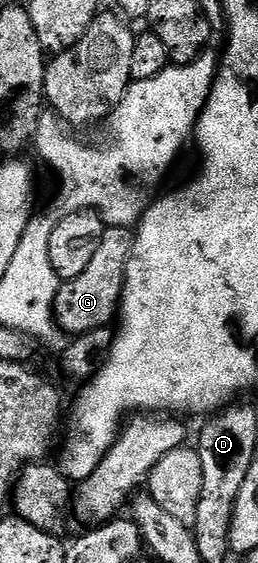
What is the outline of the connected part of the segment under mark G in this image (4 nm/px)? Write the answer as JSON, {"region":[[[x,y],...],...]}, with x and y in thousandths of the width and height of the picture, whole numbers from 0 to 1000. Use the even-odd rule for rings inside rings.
{"region":[[[457,398],[403,405],[391,417],[391,432],[376,432],[376,448],[360,451],[360,460],[345,460],[345,474],[329,474],[329,481],[314,481],[314,488],[298,488],[298,496],[267,496],[233,504],[221,517],[221,531],[213,533],[213,572],[248,591],[302,595],[310,591],[341,591],[364,584],[407,584],[434,575],[430,568],[438,572],[450,568],[461,535],[477,529],[484,481],[523,440],[523,423],[512,409],[477,405],[492,403]]]}

